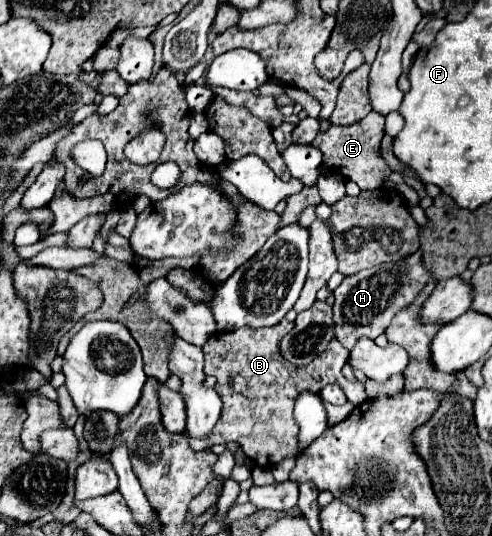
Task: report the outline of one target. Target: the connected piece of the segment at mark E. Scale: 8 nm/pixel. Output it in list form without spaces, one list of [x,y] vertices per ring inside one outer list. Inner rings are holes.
[[[371,111],[359,123],[353,123],[347,127],[331,125],[327,133],[319,133],[313,143],[317,143],[317,147],[323,151],[323,165],[327,169],[339,171],[345,179],[355,181],[361,189],[379,189],[383,179],[391,175],[391,169],[379,151],[383,135],[385,135],[385,117]]]

